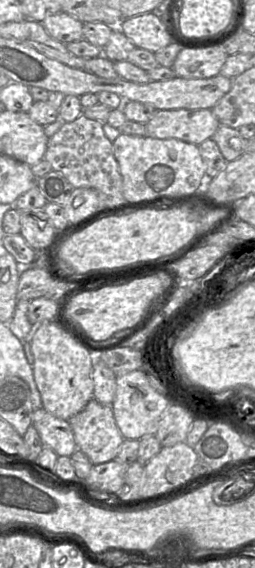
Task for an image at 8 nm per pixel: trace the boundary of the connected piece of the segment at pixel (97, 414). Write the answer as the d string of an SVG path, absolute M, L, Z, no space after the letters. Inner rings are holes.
M92 399L82 411L69 420L77 448L92 462L114 460L124 441L116 424L111 405Z

